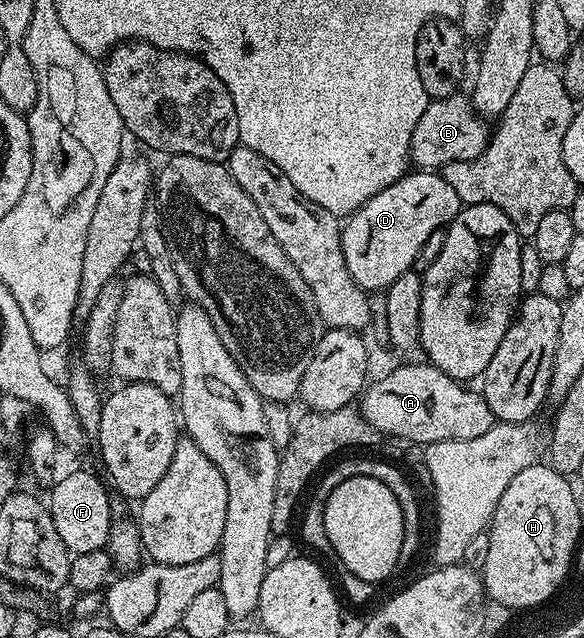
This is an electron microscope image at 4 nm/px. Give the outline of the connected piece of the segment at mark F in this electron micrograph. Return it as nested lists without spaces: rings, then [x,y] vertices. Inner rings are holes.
[[[72,472],[69,476],[63,476],[61,475],[50,488],[50,511],[59,537],[65,542],[69,552],[77,556],[104,548],[108,542],[112,521],[110,492],[105,481],[100,481],[92,472]]]

